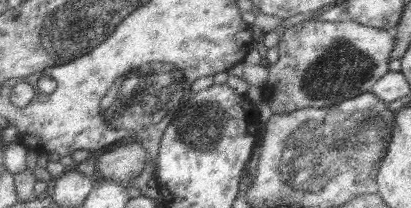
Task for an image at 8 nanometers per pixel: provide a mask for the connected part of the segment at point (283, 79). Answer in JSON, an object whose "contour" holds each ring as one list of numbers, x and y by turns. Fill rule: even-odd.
{"contour":[[354,20,304,21,284,30,277,48,279,59,268,68,266,103,273,114,298,109,332,107,355,94,370,92,374,82,385,77,388,56,394,46,392,32,364,26]]}

